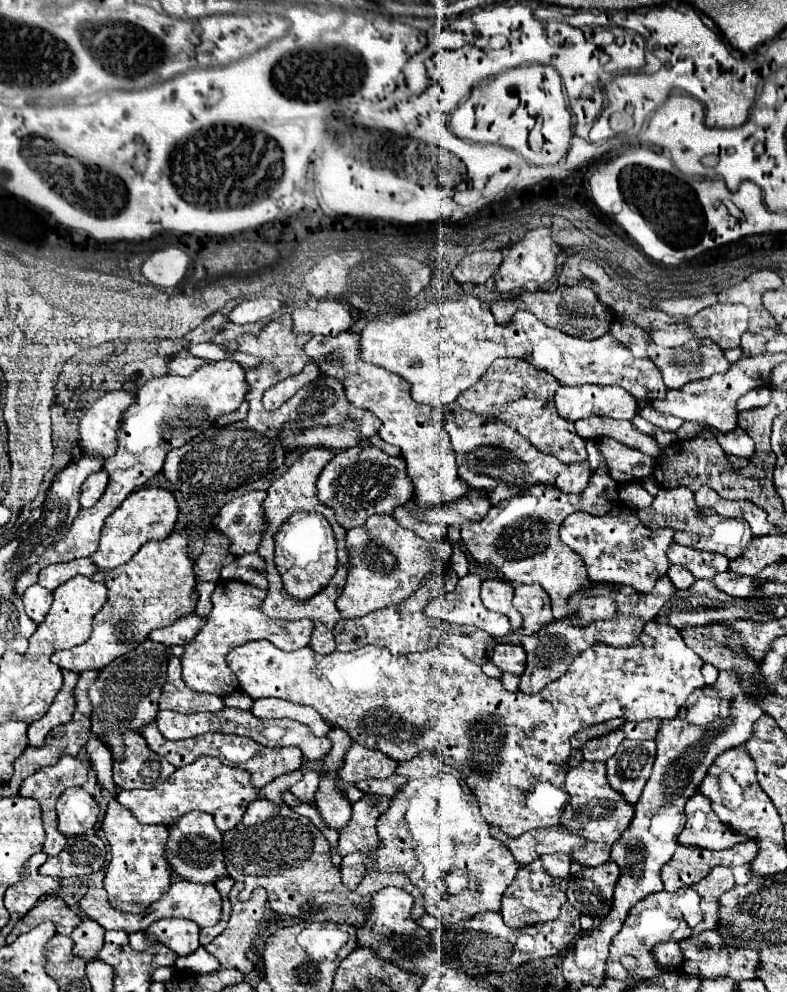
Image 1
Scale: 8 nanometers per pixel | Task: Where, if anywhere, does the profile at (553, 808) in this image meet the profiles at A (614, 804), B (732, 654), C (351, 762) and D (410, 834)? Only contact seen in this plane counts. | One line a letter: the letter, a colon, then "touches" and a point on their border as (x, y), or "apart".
A: touches (562, 811)
B: touches (690, 647)
C: touches (376, 750)
D: touches (438, 758)

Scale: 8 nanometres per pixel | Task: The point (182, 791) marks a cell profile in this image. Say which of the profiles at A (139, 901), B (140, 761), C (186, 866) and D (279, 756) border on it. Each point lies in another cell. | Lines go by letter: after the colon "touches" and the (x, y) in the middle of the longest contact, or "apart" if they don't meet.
A: touches (136, 817)
B: touches (148, 788)
C: touches (204, 812)
D: touches (250, 782)

